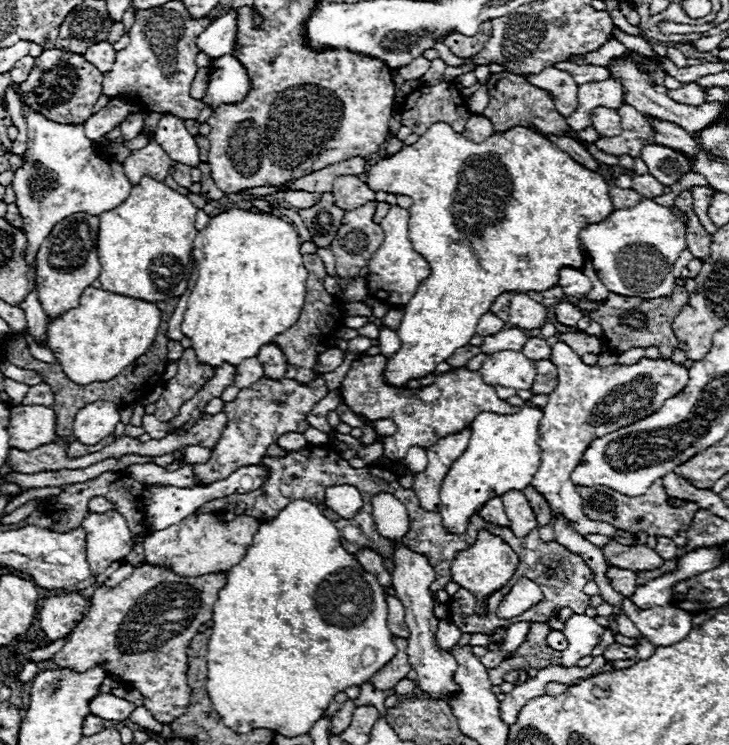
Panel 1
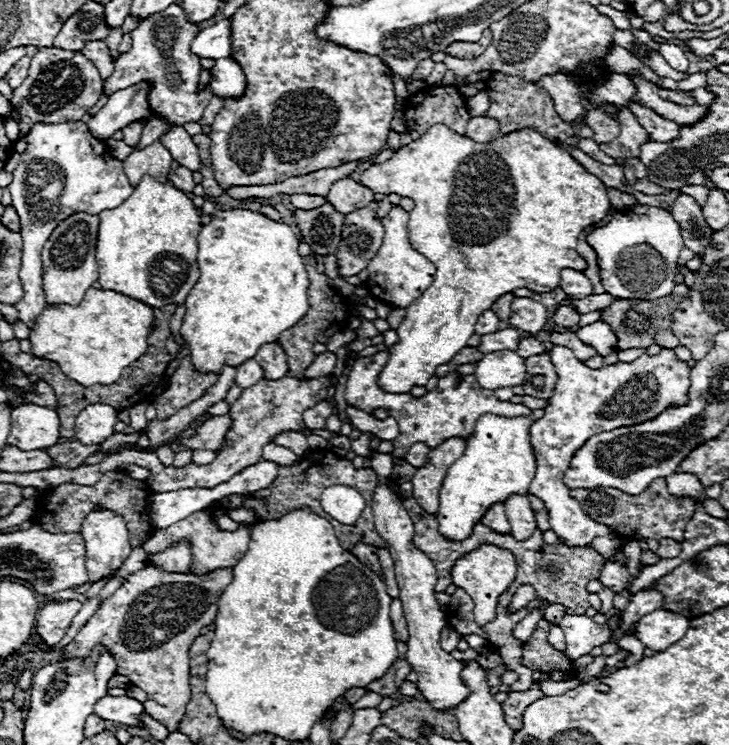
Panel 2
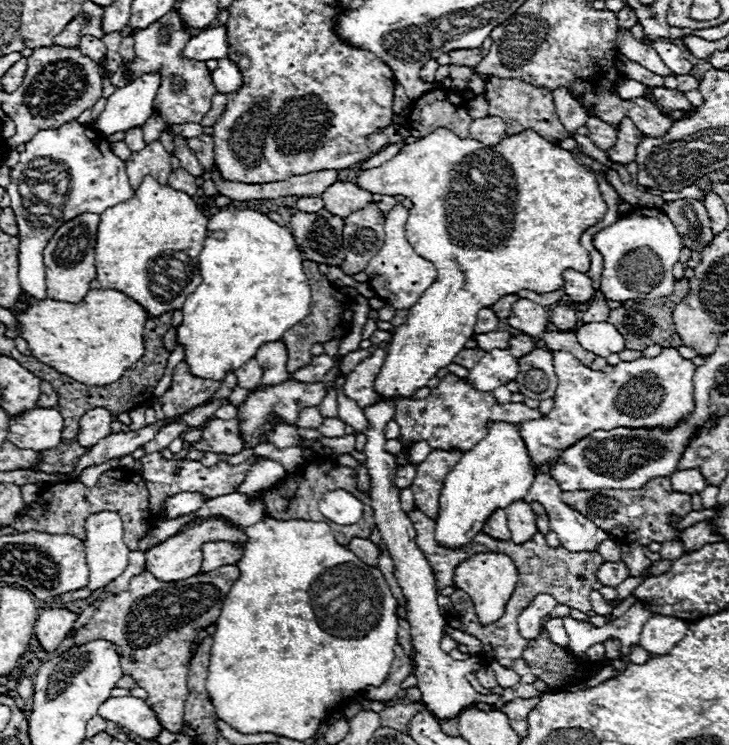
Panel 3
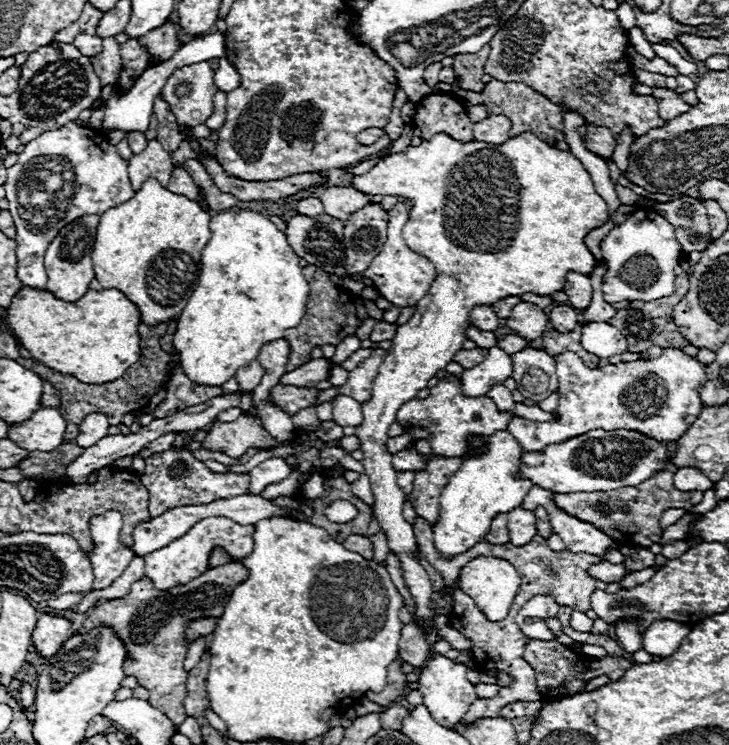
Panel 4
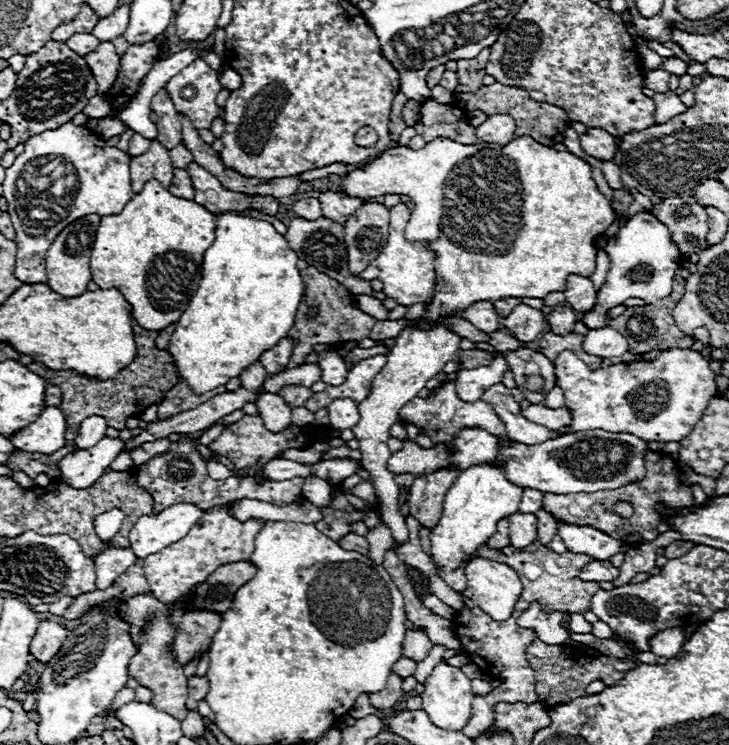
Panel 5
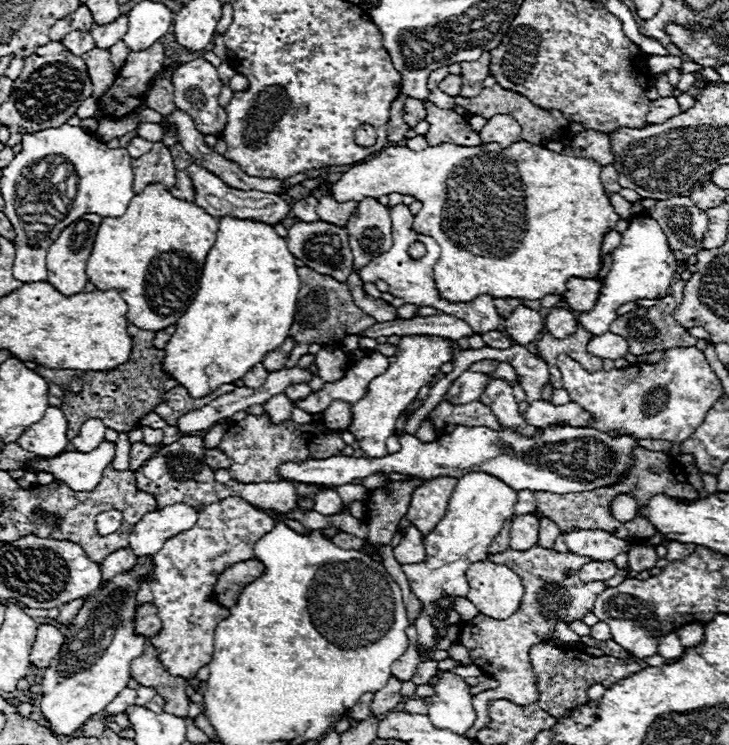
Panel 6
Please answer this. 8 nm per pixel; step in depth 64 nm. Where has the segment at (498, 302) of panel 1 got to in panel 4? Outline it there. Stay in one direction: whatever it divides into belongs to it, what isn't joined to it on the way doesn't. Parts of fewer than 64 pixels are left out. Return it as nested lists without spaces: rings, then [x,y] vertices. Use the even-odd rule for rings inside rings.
[[[508,296],[508,298],[498,300],[496,304],[492,304],[492,308],[494,308],[494,312],[498,314],[498,318],[508,318],[510,312],[512,312],[512,308],[514,308],[518,302],[520,302],[518,296]]]

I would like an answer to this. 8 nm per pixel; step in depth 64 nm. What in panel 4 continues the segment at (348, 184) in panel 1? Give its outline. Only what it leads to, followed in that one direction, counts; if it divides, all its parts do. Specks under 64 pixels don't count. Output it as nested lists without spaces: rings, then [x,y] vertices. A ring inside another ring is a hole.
[[[342,186],[342,188],[324,190],[320,200],[324,204],[324,214],[346,222],[352,212],[364,208],[370,202],[370,196],[354,190],[352,186]]]

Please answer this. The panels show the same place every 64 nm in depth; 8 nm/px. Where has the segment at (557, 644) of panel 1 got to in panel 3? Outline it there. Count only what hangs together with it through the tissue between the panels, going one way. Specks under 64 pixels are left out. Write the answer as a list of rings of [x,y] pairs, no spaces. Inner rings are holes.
[[[550,618],[550,620],[544,622],[544,626],[546,626],[546,632],[548,632],[548,636],[550,636],[550,640],[554,644],[558,644],[562,648],[568,646],[570,640],[568,640],[568,634],[566,634],[566,630],[562,626],[562,618]]]

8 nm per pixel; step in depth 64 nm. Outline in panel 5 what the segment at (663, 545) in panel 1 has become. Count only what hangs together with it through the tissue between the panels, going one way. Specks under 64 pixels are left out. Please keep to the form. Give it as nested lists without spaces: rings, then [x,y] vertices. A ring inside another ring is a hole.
[[[678,540],[678,542],[674,542],[674,544],[670,544],[670,546],[664,548],[664,556],[666,556],[668,560],[680,558],[680,556],[688,554],[692,548],[694,548],[694,544],[684,544],[684,540]]]

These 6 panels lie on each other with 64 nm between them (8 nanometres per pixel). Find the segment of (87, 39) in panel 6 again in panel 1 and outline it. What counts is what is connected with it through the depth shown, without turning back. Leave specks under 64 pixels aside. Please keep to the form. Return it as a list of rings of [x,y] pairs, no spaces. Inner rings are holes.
[[[98,42],[98,44],[92,44],[86,52],[84,52],[84,58],[88,62],[92,62],[102,74],[110,72],[112,64],[114,64],[114,54],[116,50],[112,48],[112,44],[108,42]]]

